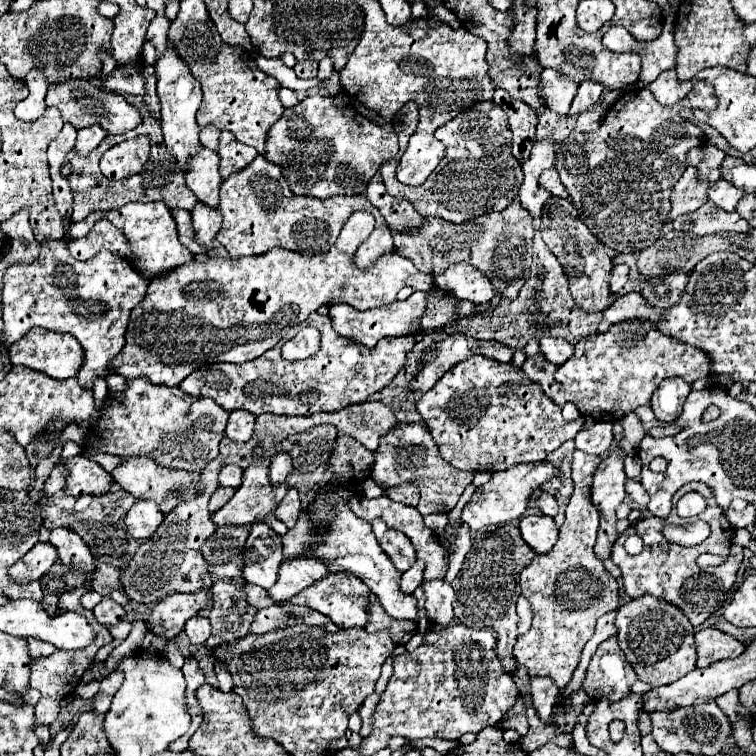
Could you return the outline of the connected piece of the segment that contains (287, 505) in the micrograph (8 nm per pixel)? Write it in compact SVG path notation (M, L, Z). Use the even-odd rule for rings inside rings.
M288 490L288 494L286 494L284 500L280 502L280 506L274 510L274 516L276 516L278 520L282 520L288 528L294 528L300 512L302 512L302 504L300 504L298 490Z

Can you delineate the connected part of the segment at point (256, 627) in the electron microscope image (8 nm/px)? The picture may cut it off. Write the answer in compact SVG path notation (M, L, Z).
M270 606L270 608L264 608L264 610L258 610L248 634L264 634L268 630L274 630L274 622L276 622L276 606Z

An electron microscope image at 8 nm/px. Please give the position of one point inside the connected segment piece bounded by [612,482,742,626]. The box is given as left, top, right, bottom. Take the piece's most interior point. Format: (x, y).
(669, 572)

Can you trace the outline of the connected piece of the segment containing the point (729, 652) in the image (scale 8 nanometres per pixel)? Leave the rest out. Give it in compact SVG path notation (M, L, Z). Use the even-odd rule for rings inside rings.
M702 628L696 632L696 650L698 650L696 668L708 668L718 660L736 658L744 652L744 648L746 646L742 642L716 628Z

